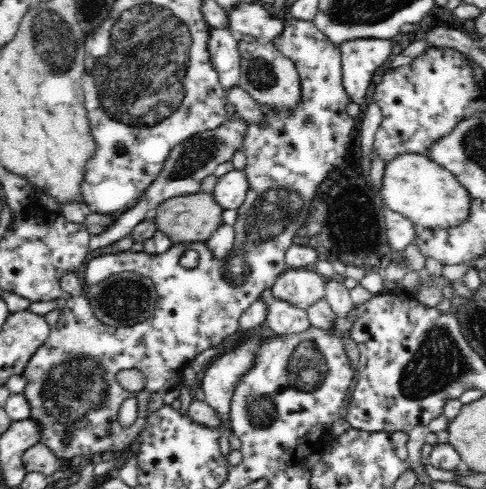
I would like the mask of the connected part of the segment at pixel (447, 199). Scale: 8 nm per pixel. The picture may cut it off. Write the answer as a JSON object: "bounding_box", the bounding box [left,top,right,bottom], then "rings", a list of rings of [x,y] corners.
{"bounding_box":[378,152,469,228],"rings":[[[402,152],[384,160],[384,177],[378,194],[386,208],[406,216],[418,228],[456,227],[469,218],[468,191],[447,168],[426,154]]]}

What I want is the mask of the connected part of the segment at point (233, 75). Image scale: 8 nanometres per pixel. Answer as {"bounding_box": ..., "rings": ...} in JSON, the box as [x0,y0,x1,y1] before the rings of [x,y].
{"bounding_box":[208,26,240,89],"rings":[[[226,26],[208,28],[208,55],[214,69],[219,74],[219,81],[226,89],[239,84],[240,51],[238,36]]]}

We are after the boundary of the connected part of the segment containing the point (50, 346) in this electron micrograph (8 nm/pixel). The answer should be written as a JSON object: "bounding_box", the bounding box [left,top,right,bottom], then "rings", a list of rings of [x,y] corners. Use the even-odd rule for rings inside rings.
{"bounding_box":[21,19,359,461],"rings":[[[284,19],[282,32],[271,42],[282,55],[296,65],[300,77],[300,98],[296,100],[294,108],[258,103],[264,118],[257,122],[246,123],[241,150],[246,155],[245,173],[249,187],[243,206],[237,209],[235,246],[231,256],[224,260],[218,259],[204,243],[194,242],[174,243],[167,252],[156,256],[126,251],[93,258],[82,278],[84,292],[67,299],[56,326],[51,328],[49,338],[24,366],[21,375],[27,382],[23,393],[30,406],[29,417],[40,424],[40,443],[47,446],[57,459],[65,461],[74,456],[104,458],[108,455],[117,455],[126,446],[131,446],[135,442],[137,434],[147,424],[150,394],[177,387],[178,380],[182,378],[183,370],[190,361],[201,352],[216,347],[227,337],[237,333],[238,320],[242,313],[252,303],[258,301],[259,294],[270,289],[278,276],[288,269],[285,261],[286,252],[292,247],[292,239],[300,236],[302,226],[310,223],[308,222],[310,209],[314,204],[318,187],[332,171],[348,164],[345,158],[348,146],[353,140],[350,133],[357,131],[359,124],[346,112],[350,99],[342,87],[340,47],[329,40],[313,21],[298,19]],[[187,249],[199,253],[199,263],[193,269],[184,268],[179,263],[179,258]],[[124,272],[150,278],[157,291],[157,301],[154,314],[149,319],[133,327],[115,329],[94,316],[87,292],[90,286],[96,286],[102,280]],[[130,368],[137,368],[144,374],[145,386],[138,392],[129,392],[116,381],[120,370]],[[132,397],[138,398],[140,412],[138,418],[126,428],[118,422],[118,409],[124,400]]]}

